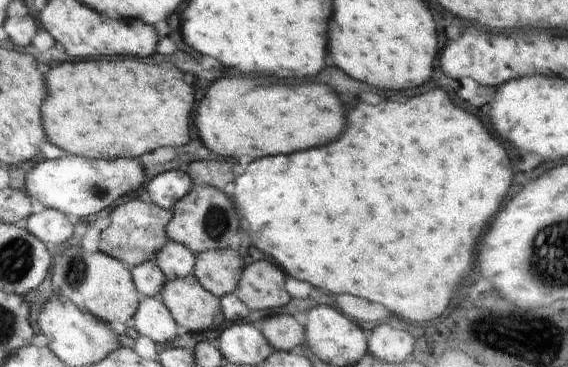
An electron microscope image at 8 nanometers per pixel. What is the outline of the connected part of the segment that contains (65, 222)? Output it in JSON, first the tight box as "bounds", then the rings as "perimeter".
{"bounds":[26,208,74,246],"perimeter":[[[47,208],[32,213],[27,219],[26,231],[35,235],[42,243],[55,246],[72,237],[74,225],[70,223],[70,219],[64,215],[64,212]]]}

